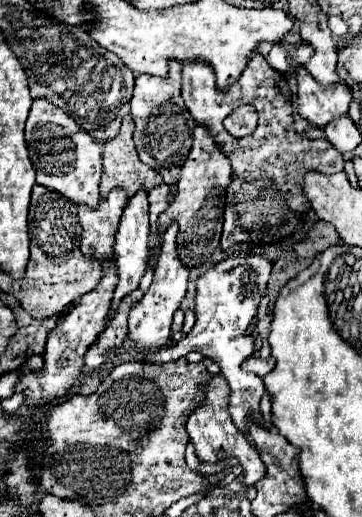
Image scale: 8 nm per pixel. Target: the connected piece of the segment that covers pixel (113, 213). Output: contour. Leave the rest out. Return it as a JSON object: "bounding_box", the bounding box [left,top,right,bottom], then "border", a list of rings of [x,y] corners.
{"bounding_box":[77,191,127,263],"border":[[[111,191],[111,195],[103,199],[97,209],[79,205],[77,215],[83,227],[81,251],[85,257],[93,257],[99,263],[111,259],[115,233],[125,205],[127,205],[127,195],[123,195],[123,191]]]}

